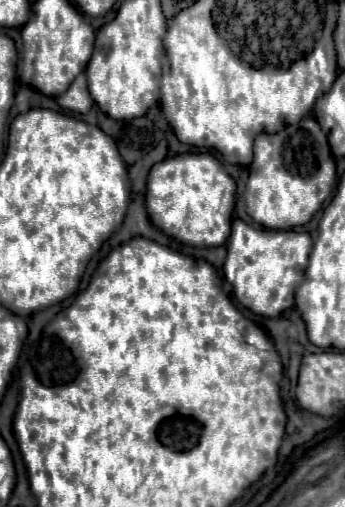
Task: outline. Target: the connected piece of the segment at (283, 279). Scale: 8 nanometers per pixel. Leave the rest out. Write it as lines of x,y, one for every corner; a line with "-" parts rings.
236,218
232,222
230,240
228,240
228,256
224,262
224,278
232,284
236,300
250,308
254,314
276,318
284,310
294,306
294,292
300,286
304,274
300,274
306,264
308,264
308,254
310,254
312,242
310,236
304,232
294,232
294,230
256,230
250,224

